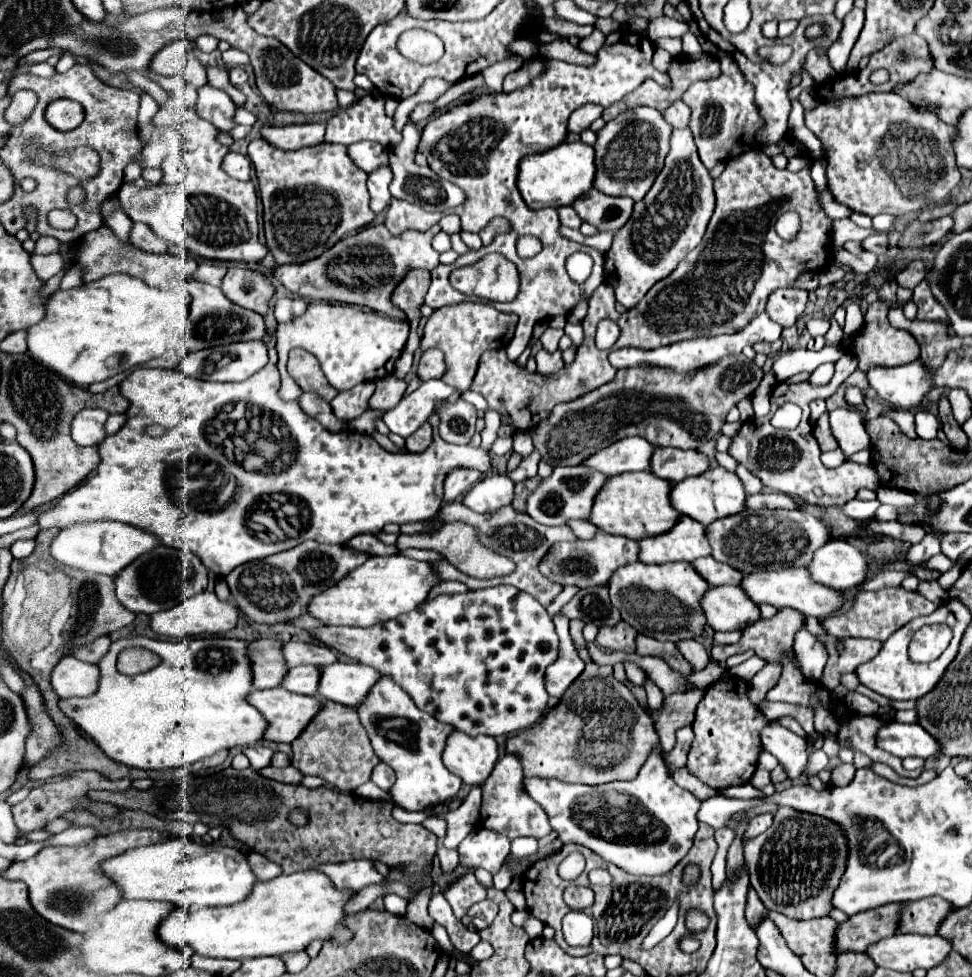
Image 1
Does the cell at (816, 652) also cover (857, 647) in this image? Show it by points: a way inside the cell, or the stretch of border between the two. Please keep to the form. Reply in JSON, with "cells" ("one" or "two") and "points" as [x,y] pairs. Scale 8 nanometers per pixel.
{"cells":"two","points":[[819,637],[819,639],[826,645],[826,648],[829,652],[828,663],[826,664],[821,680],[819,681]]}

